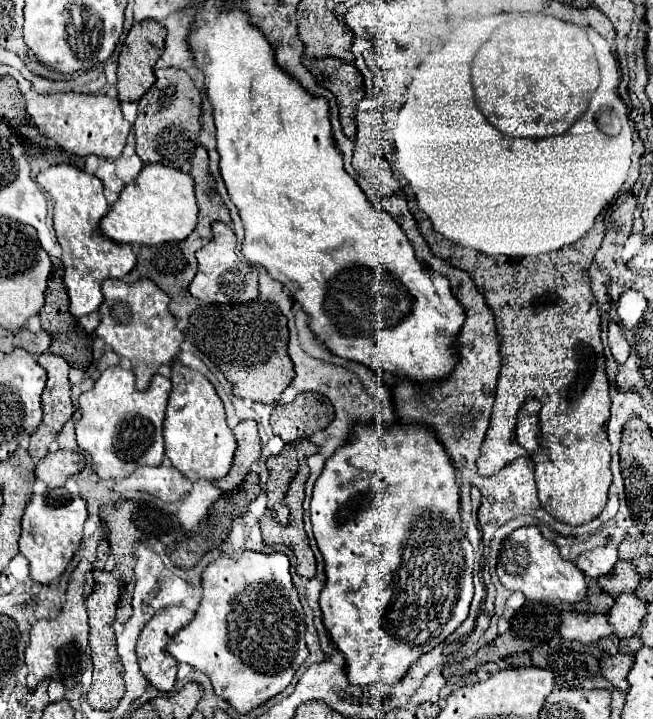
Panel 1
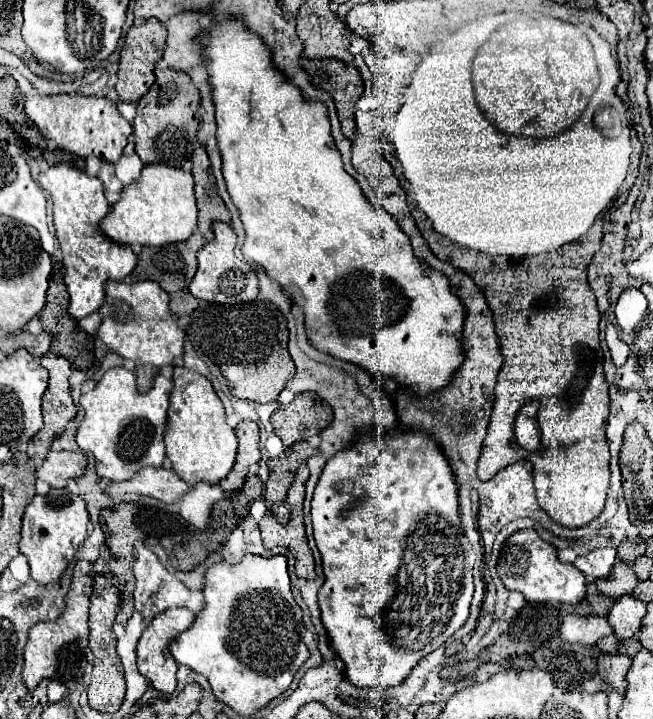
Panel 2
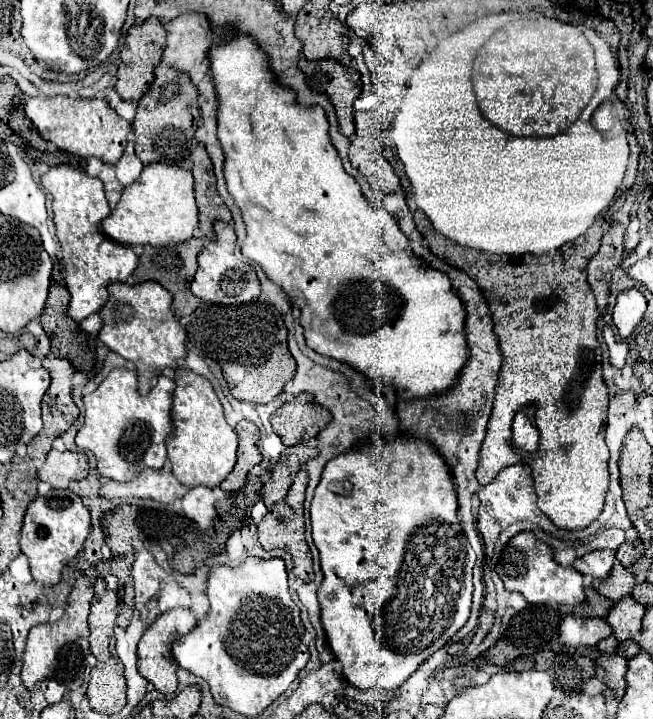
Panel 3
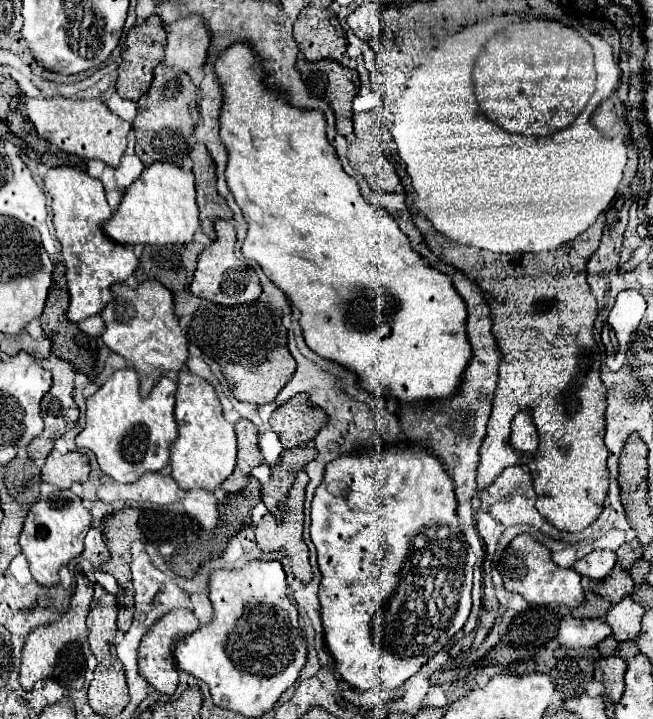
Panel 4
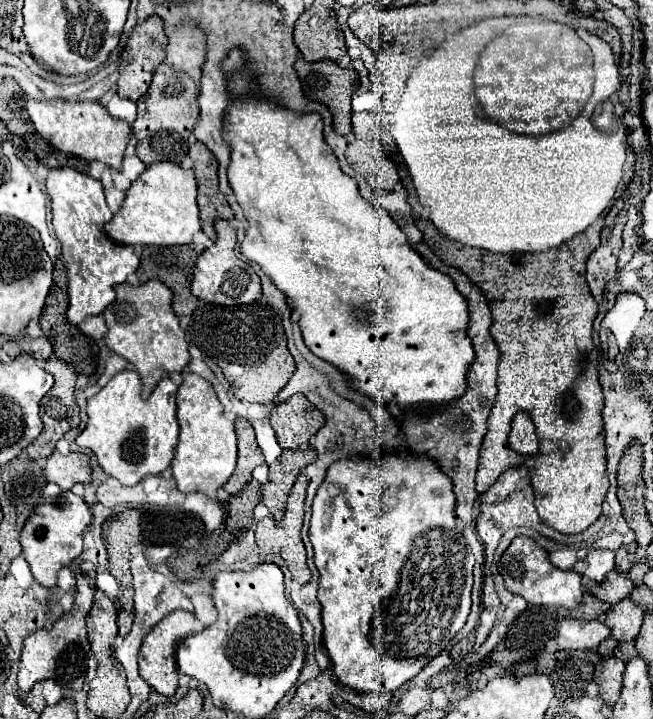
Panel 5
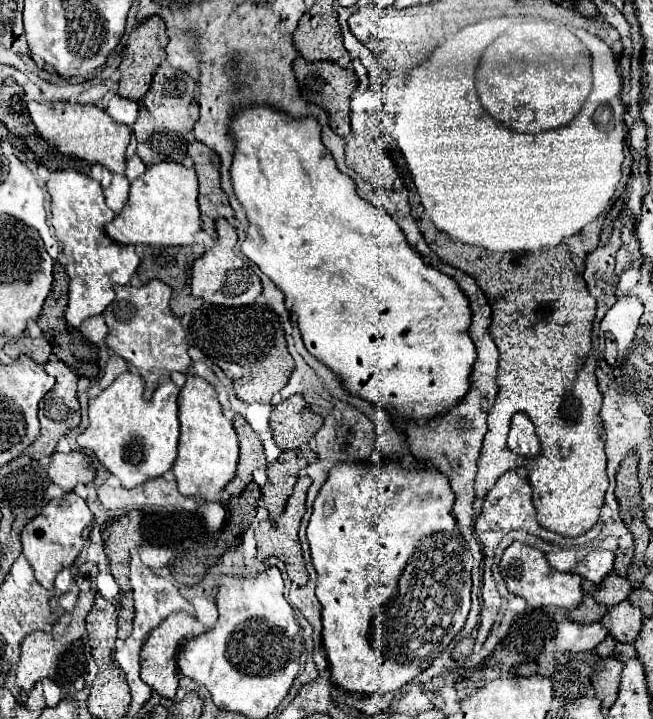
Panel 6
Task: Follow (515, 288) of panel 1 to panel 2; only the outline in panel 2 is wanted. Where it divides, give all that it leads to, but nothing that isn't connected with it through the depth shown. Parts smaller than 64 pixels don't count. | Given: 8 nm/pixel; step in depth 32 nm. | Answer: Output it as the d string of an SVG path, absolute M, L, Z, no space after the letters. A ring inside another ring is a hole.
M598 218L584 234L584 238L562 246L556 252L532 256L532 258L504 258L488 256L470 248L460 246L460 256L440 256L448 264L464 270L476 282L476 286L486 294L486 302L494 314L496 334L500 338L500 352L504 356L502 370L498 374L496 398L492 408L492 418L488 424L488 434L482 444L478 460L478 478L490 480L504 466L516 460L528 460L534 464L534 486L538 494L538 504L548 516L566 528L580 528L600 516L604 510L606 490L610 484L610 452L606 444L606 418L610 408L608 384L604 380L600 340L598 340L598 306L594 292L588 286L586 268L592 256L598 252L602 242L602 218ZM536 400L540 404L540 448L536 452L522 452L514 444L514 416L526 404Z

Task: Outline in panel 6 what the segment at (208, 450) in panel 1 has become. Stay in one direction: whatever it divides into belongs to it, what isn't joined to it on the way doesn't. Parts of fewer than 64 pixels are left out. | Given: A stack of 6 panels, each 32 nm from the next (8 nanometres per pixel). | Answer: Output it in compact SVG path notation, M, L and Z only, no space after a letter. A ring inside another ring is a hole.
M188 376L186 386L180 390L178 406L180 406L178 414L180 442L178 442L178 458L172 468L178 490L184 496L196 496L206 502L218 502L222 498L224 486L236 476L240 450L234 426L230 420L224 418L214 388L198 376Z

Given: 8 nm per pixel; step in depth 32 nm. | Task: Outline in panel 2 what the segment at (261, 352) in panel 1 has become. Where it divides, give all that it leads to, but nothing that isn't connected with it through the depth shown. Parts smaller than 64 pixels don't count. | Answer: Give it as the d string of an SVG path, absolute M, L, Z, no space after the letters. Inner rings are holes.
M202 302L186 326L186 338L216 362L230 386L232 396L252 402L274 402L286 382L294 378L294 362L288 354L288 328L284 316L268 302L218 306Z

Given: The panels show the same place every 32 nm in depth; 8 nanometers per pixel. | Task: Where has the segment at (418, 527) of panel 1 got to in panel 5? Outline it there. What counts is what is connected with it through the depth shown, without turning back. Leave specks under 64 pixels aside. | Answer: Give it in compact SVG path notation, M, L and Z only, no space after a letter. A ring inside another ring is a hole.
M384 454L380 460L356 458L356 460L338 460L328 468L326 480L316 492L312 502L312 518L308 538L314 548L314 564L320 572L318 578L318 600L322 604L322 624L324 624L324 646L328 658L332 662L332 672L336 680L348 686L354 692L392 692L398 690L404 682L412 680L434 656L438 656L446 644L458 634L458 630L466 624L470 614L470 590L472 590L472 566L474 554L468 550L462 532L458 532L456 516L454 516L454 490L450 478L440 472L434 460L424 456L412 456L406 460L406 454Z

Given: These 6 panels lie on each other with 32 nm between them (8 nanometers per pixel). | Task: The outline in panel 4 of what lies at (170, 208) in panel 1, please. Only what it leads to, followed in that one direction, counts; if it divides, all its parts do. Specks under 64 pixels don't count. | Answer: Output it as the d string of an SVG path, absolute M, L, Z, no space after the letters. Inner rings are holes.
M152 164L126 190L120 208L104 222L104 232L118 244L188 244L200 228L192 170L176 164Z

